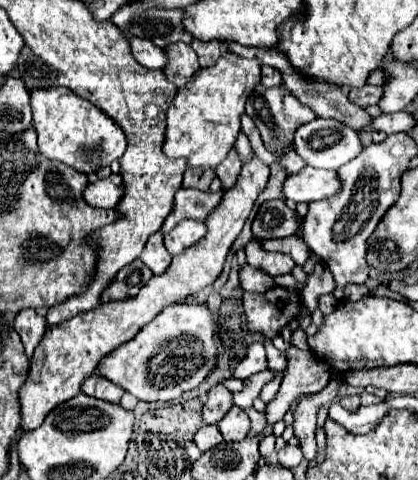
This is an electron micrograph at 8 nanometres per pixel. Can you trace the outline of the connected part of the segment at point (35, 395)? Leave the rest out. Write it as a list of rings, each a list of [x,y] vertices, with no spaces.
[[[256,156],[250,162],[246,162],[242,166],[238,182],[232,186],[232,190],[224,192],[222,202],[210,212],[206,220],[206,228],[208,228],[206,238],[202,238],[198,246],[192,246],[190,250],[174,256],[170,268],[160,276],[152,276],[140,288],[136,296],[100,304],[94,310],[82,312],[62,324],[54,324],[46,328],[30,360],[30,376],[20,390],[20,402],[22,402],[20,428],[24,432],[38,428],[52,408],[80,394],[82,382],[96,372],[98,362],[106,354],[120,348],[124,342],[132,340],[138,334],[138,330],[146,326],[164,306],[170,306],[170,302],[186,300],[190,294],[196,294],[198,290],[210,286],[220,276],[226,254],[232,242],[236,240],[236,236],[240,234],[258,194],[264,190],[268,176],[270,176],[270,168],[264,162],[260,162]]]

